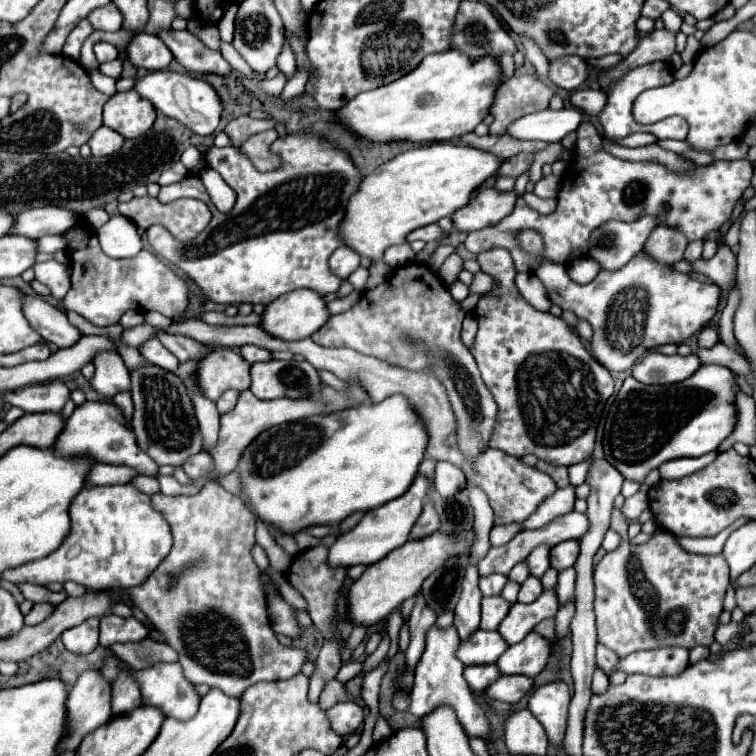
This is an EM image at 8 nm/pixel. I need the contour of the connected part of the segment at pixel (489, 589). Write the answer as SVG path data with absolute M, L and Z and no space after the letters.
M491 573L485 577L479 577L479 587L481 587L483 595L499 595L505 583L507 583L507 577L501 573Z

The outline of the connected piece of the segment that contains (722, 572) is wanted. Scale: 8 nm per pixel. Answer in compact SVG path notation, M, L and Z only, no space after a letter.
M655 533L647 543L643 545L629 545L629 543L623 543L619 549L607 553L595 567L595 615L597 615L597 635L599 635L599 641L613 649L617 653L617 657L627 657L629 653L633 651L639 651L639 649L655 649L655 647L665 647L665 645L679 645L679 647L685 647L685 649L691 649L695 645L705 645L709 647L713 643L713 633L717 629L717 619L723 611L723 597L725 597L725 591L729 587L729 567L725 565L725 559L721 555L695 555L695 553L689 553L685 551L681 545L677 545L677 537L673 537L671 533Z

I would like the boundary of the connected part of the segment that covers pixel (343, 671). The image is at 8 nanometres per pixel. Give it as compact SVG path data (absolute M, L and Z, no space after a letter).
M349 661L349 663L343 663L343 667L339 669L339 673L337 673L337 681L341 681L341 683L347 683L349 679L353 679L357 673L361 671L361 663L357 663L357 661Z

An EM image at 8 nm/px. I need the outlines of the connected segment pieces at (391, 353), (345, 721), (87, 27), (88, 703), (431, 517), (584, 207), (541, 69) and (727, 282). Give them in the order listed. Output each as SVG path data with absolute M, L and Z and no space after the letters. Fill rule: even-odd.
M411 263L397 269L383 285L365 291L359 303L349 311L331 315L329 325L313 333L311 339L325 347L363 347L365 351L359 353L403 369L433 369L451 397L451 407L457 417L459 449L465 457L473 459L489 449L497 405L479 375L473 355L461 341L463 317L465 313L443 281L427 265Z
M337 703L327 711L327 717L335 733L347 737L359 729L359 723L363 723L363 707L357 703Z
M83 19L67 37L65 45L63 45L63 55L69 57L69 59L79 59L79 51L81 51L81 45L83 41L93 33L93 25L89 23L89 19Z
M87 669L79 675L67 699L69 735L61 743L63 751L77 749L83 735L91 733L111 715L111 683L97 671Z
M429 499L429 501L425 503L425 509L423 509L423 513L421 513L421 517L419 517L417 525L413 527L411 539L421 539L421 537L427 537L427 535L435 533L435 531L439 529L439 525L441 525L439 513L437 513L437 509L435 509L433 501Z
M585 121L577 129L575 161L569 163L563 175L563 189L559 193L557 209L549 215L541 215L529 209L524 199L517 199L515 209L493 229L483 229L481 233L469 233L465 247L471 253L481 253L491 247L509 249L519 273L533 273L541 259L553 263L567 263L589 251L589 237L593 229L605 225L607 221L635 221L643 215L659 215L660 225L675 227L687 235L689 241L705 239L711 231L719 231L723 223L729 221L731 211L743 191L751 185L753 165L747 159L741 161L715 161L709 167L695 165L689 173L673 173L665 165L649 163L629 163L621 161L601 149L603 137L593 123ZM665 207L671 211L665 213ZM533 229L543 237L541 257L529 255L519 243L519 231Z
M521 35L519 37L519 41L523 43L523 49L525 49L525 57L535 65L535 69L537 69L537 75L541 77L541 79L547 79L547 69L549 69L549 65L547 65L547 59L543 57L543 53L539 51L539 47L535 45L535 41L529 37L525 37L525 35Z
M719 247L719 253L713 259L709 259L709 261L697 261L697 263L691 263L691 265L693 265L695 273L705 275L711 283L719 285L719 289L723 291L723 295L725 295L725 291L729 291L735 285L735 277L737 277L737 257L731 253L729 247Z

